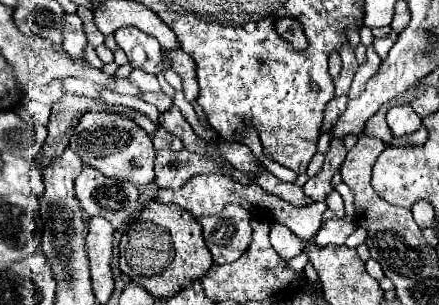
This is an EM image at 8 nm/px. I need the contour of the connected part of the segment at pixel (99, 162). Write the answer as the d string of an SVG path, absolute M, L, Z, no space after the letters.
M87 112L81 116L79 124L75 126L69 148L83 160L83 164L103 172L109 178L123 180L123 182L135 182L149 184L153 174L153 160L155 160L155 148L151 142L151 136L139 128L133 120L123 118L119 114L107 114L107 112Z

